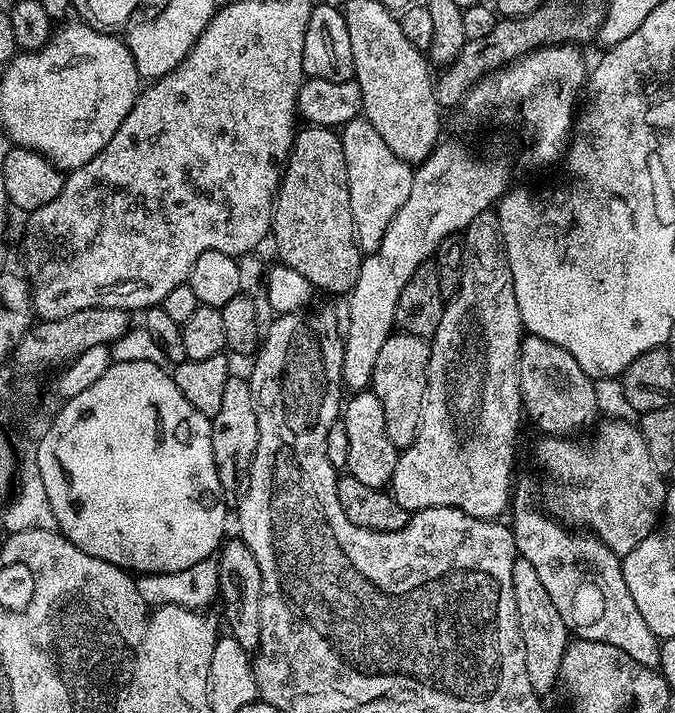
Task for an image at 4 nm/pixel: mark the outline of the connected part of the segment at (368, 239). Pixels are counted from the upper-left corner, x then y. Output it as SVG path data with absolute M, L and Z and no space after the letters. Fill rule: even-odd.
M357 118L343 125L339 133L342 150L346 154L346 174L350 182L350 214L354 214L356 240L361 253L378 250L378 242L386 235L386 226L394 222L394 214L402 210L406 198L410 198L410 182L413 165L407 164L382 140L382 134L374 130L368 120Z

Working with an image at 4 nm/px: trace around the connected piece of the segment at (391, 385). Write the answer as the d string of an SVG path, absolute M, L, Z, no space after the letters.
M399 330L393 331L392 336L386 338L378 358L374 358L370 390L378 402L382 402L382 414L386 414L386 434L390 434L390 442L394 442L397 450L409 448L418 434L429 358L430 344L425 337L412 336Z

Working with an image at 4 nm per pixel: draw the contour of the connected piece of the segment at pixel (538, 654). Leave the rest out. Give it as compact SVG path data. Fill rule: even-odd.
M513 578L512 581L520 637L526 654L526 674L530 678L530 686L534 686L536 692L547 694L552 687L557 687L562 654L570 643L570 633L566 622L562 622L562 614L558 614L554 601L550 599L550 594L546 594L546 586L542 586L541 579L536 579L536 586L530 586L532 582L520 582L522 588L518 586L518 578Z

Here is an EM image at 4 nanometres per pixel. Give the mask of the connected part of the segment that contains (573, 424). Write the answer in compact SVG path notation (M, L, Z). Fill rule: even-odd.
M529 335L520 350L520 402L525 413L536 419L541 433L571 437L597 419L596 385L593 377L578 374L578 362L562 346ZM593 419L593 420L592 420ZM592 420L592 421L591 421Z

